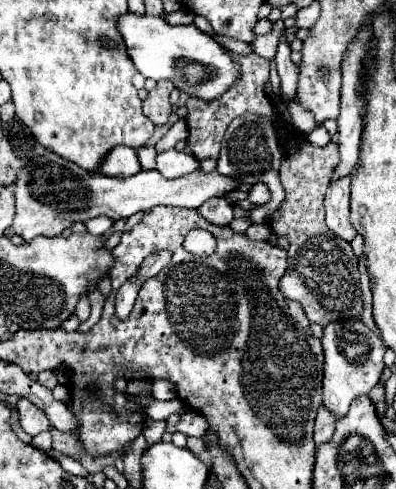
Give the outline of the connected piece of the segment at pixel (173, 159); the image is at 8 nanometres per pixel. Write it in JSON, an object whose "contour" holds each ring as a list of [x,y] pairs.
{"contour":[[[169,149],[157,155],[157,171],[163,177],[171,179],[171,177],[185,175],[189,171],[195,171],[195,169],[199,169],[199,161],[193,155],[187,155],[183,151]]]}

